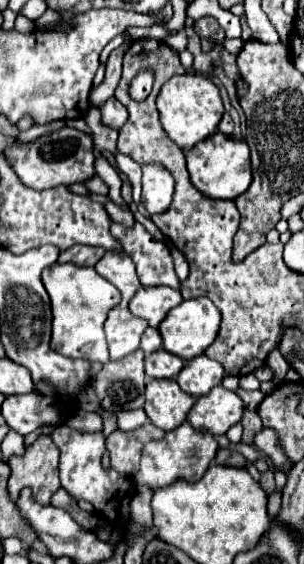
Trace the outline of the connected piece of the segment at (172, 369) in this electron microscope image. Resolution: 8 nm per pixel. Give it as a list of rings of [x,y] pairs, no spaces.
[[[159,349],[145,357],[145,373],[151,379],[165,379],[165,377],[175,379],[181,369],[183,369],[181,357],[169,353],[165,349]]]

